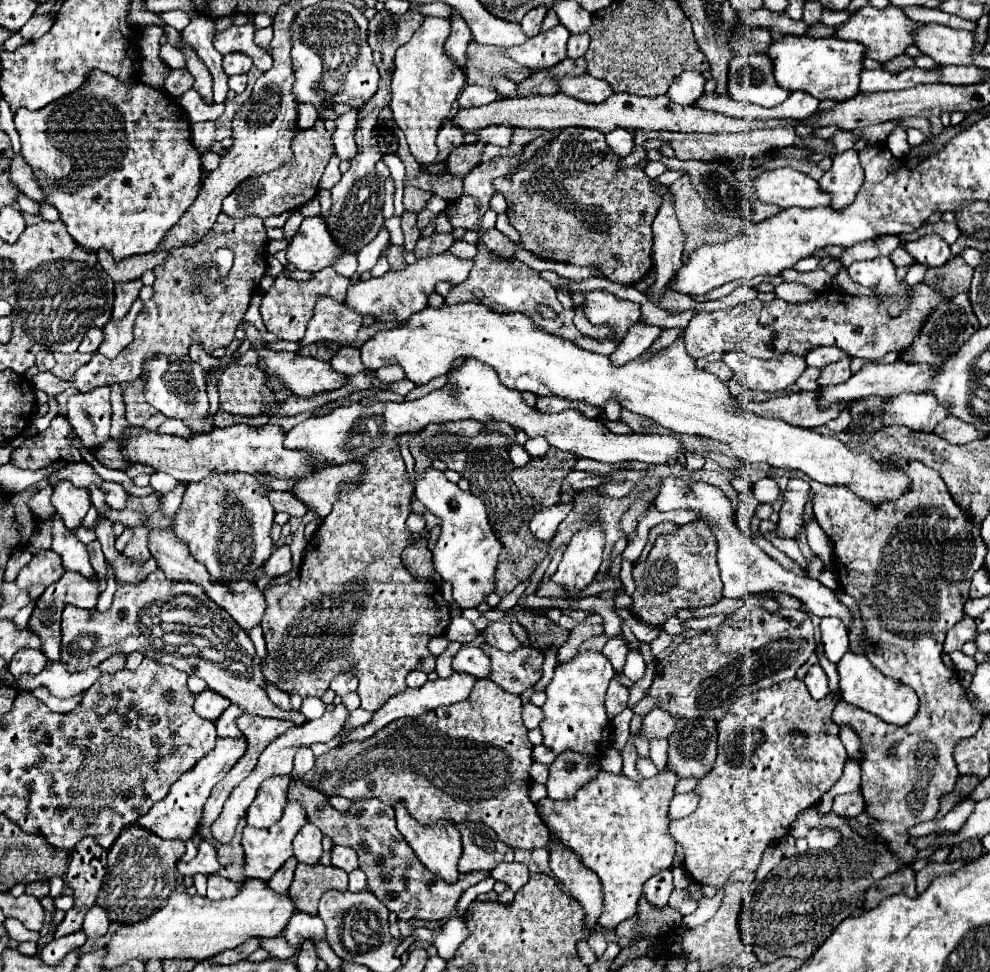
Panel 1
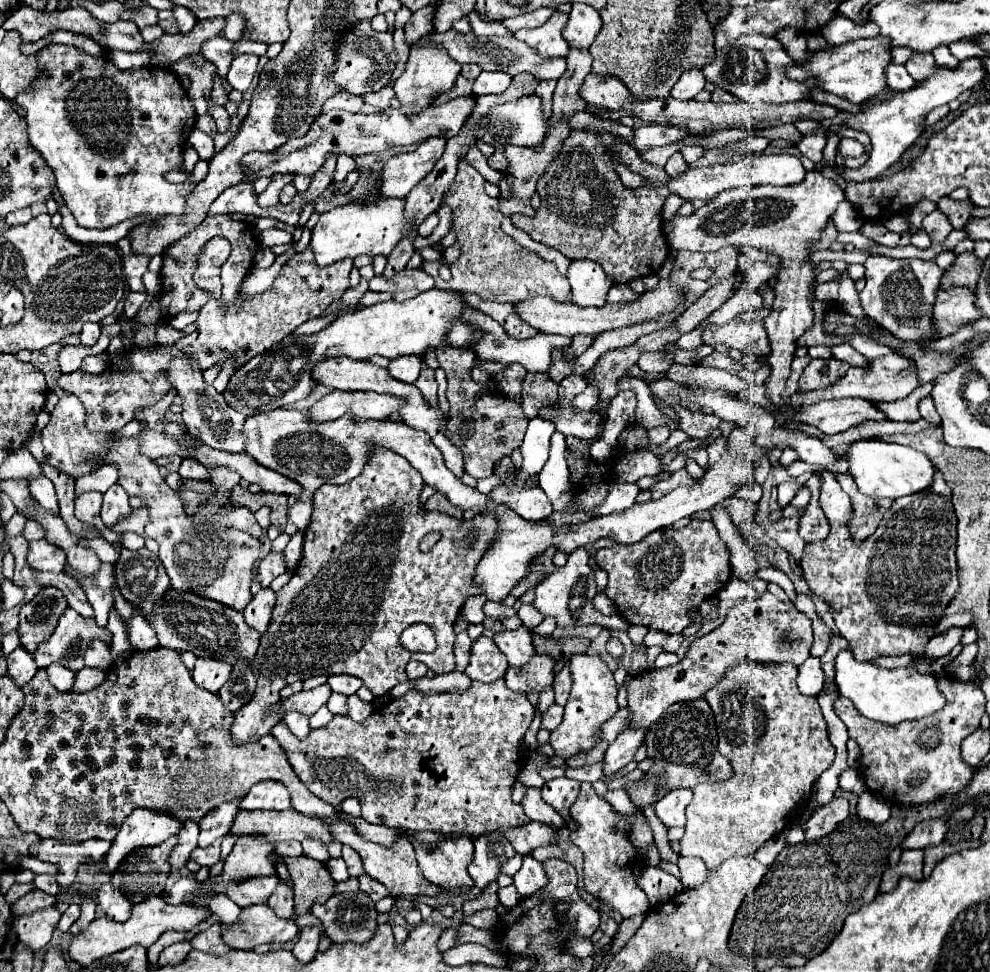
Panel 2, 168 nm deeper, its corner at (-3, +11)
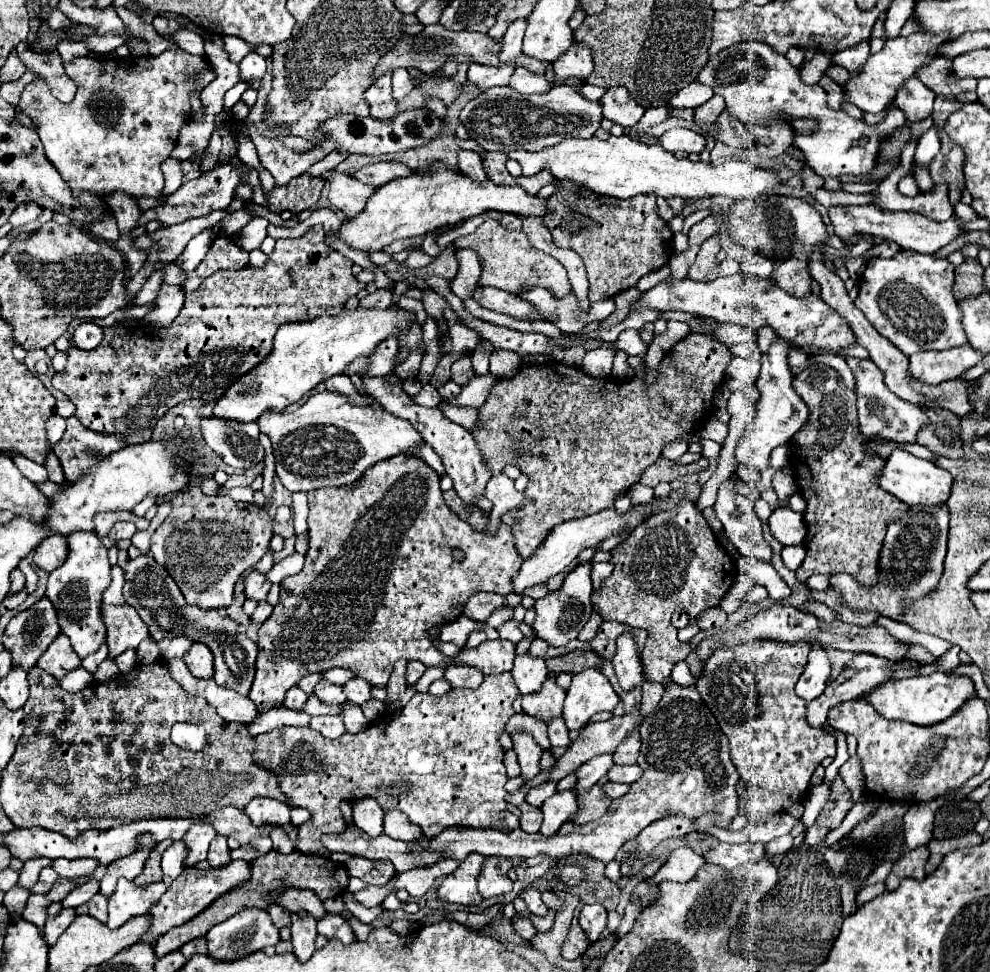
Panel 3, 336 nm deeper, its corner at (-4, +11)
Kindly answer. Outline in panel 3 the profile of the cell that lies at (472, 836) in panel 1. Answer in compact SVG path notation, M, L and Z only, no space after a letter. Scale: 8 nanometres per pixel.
M486 857L484 869L478 877L478 893L488 897L502 897L512 891L512 881L508 879L508 871L512 869L512 863L508 859L498 857Z

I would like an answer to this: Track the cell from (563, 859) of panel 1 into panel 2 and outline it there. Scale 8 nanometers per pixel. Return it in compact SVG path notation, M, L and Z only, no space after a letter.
M529 787L527 791L527 797L523 799L523 809L527 813L529 819L533 821L541 821L541 823L547 823L549 827L553 829L565 829L565 821L563 817L543 801L541 797L541 789L535 789L535 787Z

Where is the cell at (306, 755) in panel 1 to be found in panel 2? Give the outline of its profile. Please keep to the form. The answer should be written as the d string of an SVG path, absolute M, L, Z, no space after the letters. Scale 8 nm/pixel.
M287 713L287 717L283 717L283 721L285 721L285 725L289 727L289 731L291 731L297 739L305 741L305 739L309 737L309 733L311 733L309 719L303 717L301 713Z

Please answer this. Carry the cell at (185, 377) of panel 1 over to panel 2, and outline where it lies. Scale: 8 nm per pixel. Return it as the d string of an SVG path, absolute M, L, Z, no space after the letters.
M173 357L167 369L167 381L175 389L175 393L181 397L183 407L183 421L193 437L199 437L205 445L227 451L227 453L241 453L243 451L243 437L239 435L239 429L243 427L245 415L233 411L225 401L223 395L215 391L213 385L205 383L203 371L193 363L189 357Z

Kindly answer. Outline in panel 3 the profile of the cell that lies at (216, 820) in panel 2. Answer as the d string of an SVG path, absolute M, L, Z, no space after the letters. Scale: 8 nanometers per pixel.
M194 823L188 833L182 837L184 845L188 847L188 855L184 859L186 867L194 867L196 863L204 861L208 855L208 847L212 837L216 837L216 831L212 829L212 825L206 823Z

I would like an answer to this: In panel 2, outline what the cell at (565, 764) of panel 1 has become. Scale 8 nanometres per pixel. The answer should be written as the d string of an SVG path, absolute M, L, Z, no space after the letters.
M567 777L551 779L541 789L541 795L567 821L569 819L569 807L579 793L579 785L581 785L579 781L573 781L573 779L567 779Z

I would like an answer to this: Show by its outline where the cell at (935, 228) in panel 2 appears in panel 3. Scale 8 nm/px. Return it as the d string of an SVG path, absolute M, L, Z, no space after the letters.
M934 183L928 193L920 193L910 199L914 199L912 213L920 213L936 221L948 221L954 217L954 209L948 199L948 183Z

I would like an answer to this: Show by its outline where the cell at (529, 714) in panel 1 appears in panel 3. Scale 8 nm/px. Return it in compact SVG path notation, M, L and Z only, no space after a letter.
M562 717L556 721L550 721L548 725L548 737L552 747L568 747L570 745L570 737L568 737L568 727L564 725Z

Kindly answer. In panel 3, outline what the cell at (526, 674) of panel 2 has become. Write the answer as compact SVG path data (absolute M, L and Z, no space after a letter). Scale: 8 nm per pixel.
M548 677L544 683L544 689L540 693L534 693L532 697L522 697L522 709L524 713L550 723L556 717L562 717L562 703L566 699L566 691L556 685L554 677Z

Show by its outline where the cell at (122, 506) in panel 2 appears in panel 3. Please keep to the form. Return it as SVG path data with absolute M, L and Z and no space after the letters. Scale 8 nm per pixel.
M116 523L108 535L110 539L130 539L134 533L136 533L134 523Z

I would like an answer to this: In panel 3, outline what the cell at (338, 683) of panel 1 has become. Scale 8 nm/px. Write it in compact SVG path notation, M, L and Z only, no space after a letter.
M360 677L344 683L344 693L346 693L348 701L354 703L354 705L362 705L362 703L370 701L370 699L372 699L370 691L372 691L372 685L370 685L368 681L360 679Z

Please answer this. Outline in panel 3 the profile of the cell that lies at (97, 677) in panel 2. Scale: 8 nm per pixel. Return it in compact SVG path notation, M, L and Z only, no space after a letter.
M106 659L106 661L100 663L98 671L94 673L94 679L96 679L98 683L108 683L108 681L116 679L116 675L118 675L118 667L116 667L116 663L114 663L112 659Z

